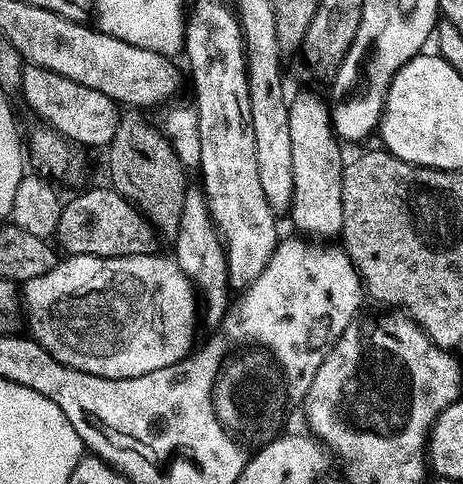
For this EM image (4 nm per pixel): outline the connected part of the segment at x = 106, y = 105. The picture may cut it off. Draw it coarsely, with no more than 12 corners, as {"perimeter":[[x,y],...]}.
{"perimeter":[[35,64],[26,104],[71,142],[105,149],[120,106]]}

